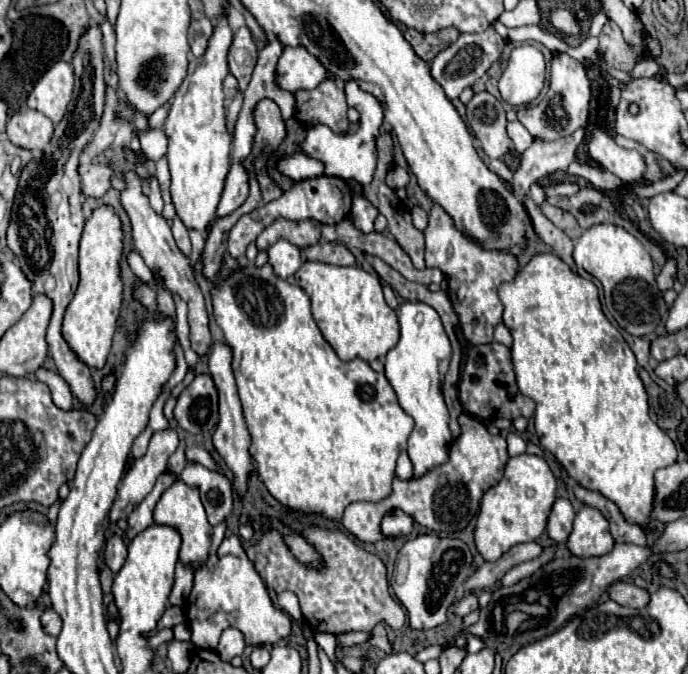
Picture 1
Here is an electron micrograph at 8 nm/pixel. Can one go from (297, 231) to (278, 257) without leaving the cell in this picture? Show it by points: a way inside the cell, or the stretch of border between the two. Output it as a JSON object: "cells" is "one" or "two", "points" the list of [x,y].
{"cells":"two","points":[[268,251],[268,249],[273,244],[275,244],[277,240],[282,239],[287,240],[287,242],[294,244],[297,248],[302,249]]}

